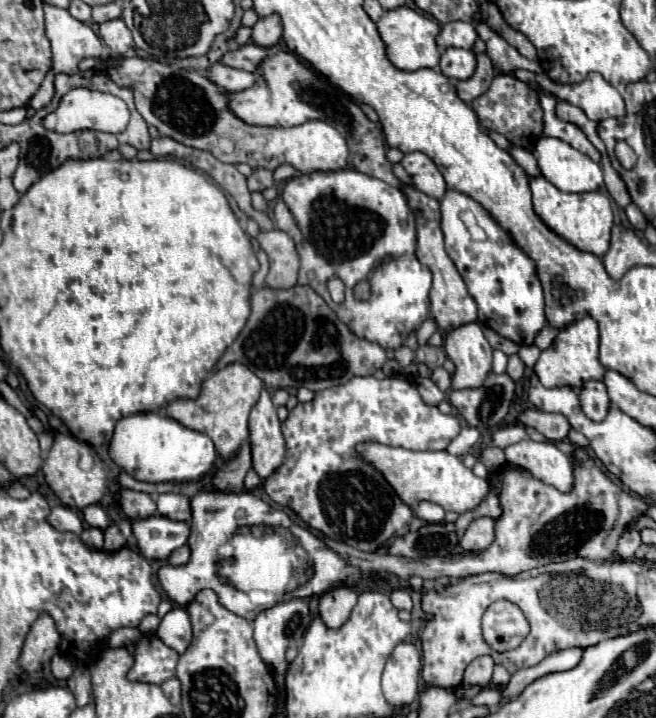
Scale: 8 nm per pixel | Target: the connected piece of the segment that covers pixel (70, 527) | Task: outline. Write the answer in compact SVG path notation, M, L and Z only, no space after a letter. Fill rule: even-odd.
M57 506L51 510L49 514L49 524L57 530L67 530L73 534L81 534L83 532L83 522L79 518L79 514L75 514L71 508L67 506Z

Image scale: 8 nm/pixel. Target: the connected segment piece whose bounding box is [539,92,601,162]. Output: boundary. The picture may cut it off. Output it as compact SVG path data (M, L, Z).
M539 92L539 100L541 100L541 108L543 108L543 134L545 136L553 136L559 138L567 144L571 144L573 148L577 148L579 152L591 156L595 162L601 162L601 156L597 152L597 148L589 142L589 138L583 134L583 130L571 122L565 122L561 118L557 118L555 114L555 104L557 98L545 92Z

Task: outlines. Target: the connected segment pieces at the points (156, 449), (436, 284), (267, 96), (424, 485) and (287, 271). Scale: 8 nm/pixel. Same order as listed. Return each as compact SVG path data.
M143 412L121 418L109 444L109 456L127 474L143 482L197 482L215 464L217 452L207 434L195 432L157 412Z
M401 184L401 192L411 208L411 212L415 214L415 222L417 222L417 258L421 264L429 266L429 270L433 270L433 288L431 288L431 316L435 318L435 322L439 324L439 328L443 330L451 330L455 326L467 324L467 322L475 322L477 320L477 306L475 300L469 296L467 286L459 274L459 270L455 268L453 260L447 256L445 246L443 246L443 232L441 232L441 212L439 212L439 202L435 198L429 198L427 194L415 190L413 186Z
M291 50L271 52L253 74L255 84L251 88L241 92L225 92L231 114L251 126L297 126L307 120L323 120L345 136L355 170L399 188L391 162L385 158L387 148L383 132L363 114L357 104L353 104L353 100L341 88L335 88L325 76L301 62Z
M359 444L359 452L383 472L387 482L395 488L397 496L411 508L419 504L421 500L429 500L439 504L447 512L463 514L467 510L477 508L485 496L489 494L489 480L477 478L469 468L463 466L463 462L441 450L441 452L415 452L415 450L403 450L383 444Z
M269 230L259 232L257 240L269 256L269 274L265 284L269 288L293 288L297 284L299 258L291 236L281 230Z

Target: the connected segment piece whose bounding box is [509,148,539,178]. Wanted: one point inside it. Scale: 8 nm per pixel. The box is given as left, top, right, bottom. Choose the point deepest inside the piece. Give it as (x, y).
(526, 159)

